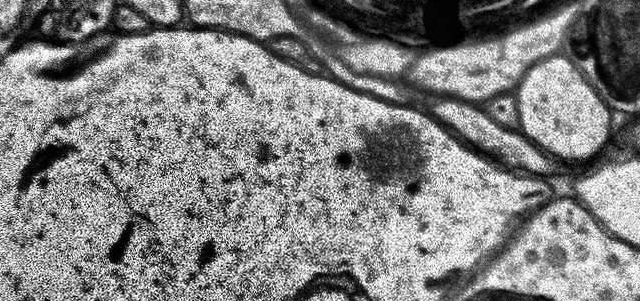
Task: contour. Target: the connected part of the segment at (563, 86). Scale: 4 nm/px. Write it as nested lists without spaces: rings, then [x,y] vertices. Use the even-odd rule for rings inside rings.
[[[554,55],[535,63],[518,83],[515,96],[519,103],[519,128],[544,153],[561,161],[589,161],[609,141],[609,128],[615,120],[609,104],[597,93],[596,87],[579,71],[568,56]]]

